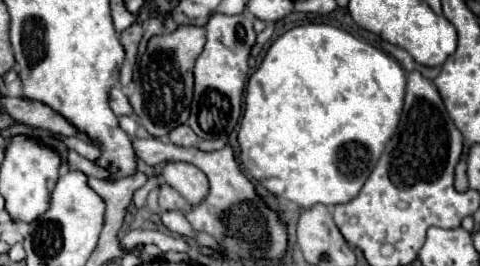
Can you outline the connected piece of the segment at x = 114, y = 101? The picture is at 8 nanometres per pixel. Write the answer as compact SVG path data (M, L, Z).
M117 85L111 89L111 103L109 105L115 115L133 115L133 109L131 109L125 93Z

